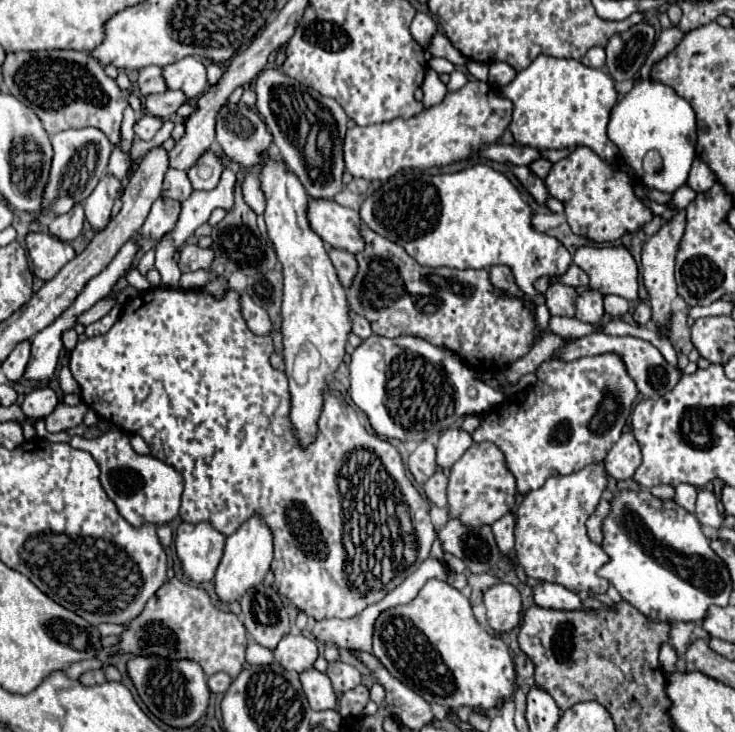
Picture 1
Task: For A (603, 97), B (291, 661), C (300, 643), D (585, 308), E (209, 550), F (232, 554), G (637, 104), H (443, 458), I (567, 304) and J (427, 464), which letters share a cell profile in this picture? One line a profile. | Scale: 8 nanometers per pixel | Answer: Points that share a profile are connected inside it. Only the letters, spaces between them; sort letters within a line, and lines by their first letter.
A
B C
D
E
F
G
H
I
J

